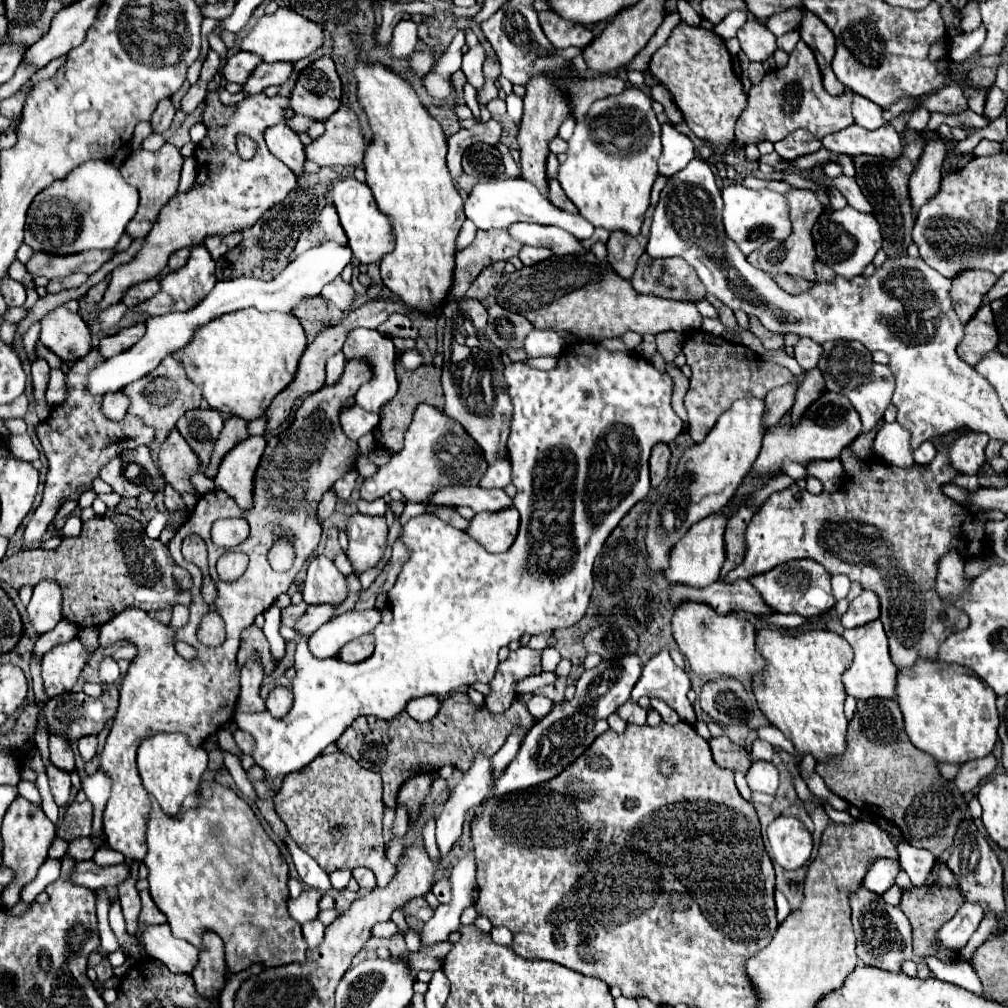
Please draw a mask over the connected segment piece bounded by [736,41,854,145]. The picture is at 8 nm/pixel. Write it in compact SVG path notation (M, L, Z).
M800 41L789 54L786 67L766 73L758 85L750 87L748 105L736 121L736 141L738 145L760 141L776 143L796 129L806 129L816 139L824 139L826 135L838 133L852 123L852 93L844 91L842 95L832 97L822 85L822 73L816 65L812 49L804 41Z

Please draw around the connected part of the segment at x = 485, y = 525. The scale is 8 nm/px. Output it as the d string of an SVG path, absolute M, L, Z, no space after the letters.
M514 507L500 509L498 513L476 513L474 519L470 519L466 533L488 553L502 553L514 543L518 521L520 517Z

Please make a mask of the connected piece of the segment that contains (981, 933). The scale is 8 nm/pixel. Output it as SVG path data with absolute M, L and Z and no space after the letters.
M989 913L980 922L978 929L974 932L968 943L959 953L963 960L970 962L974 951L998 928L998 921L993 913Z

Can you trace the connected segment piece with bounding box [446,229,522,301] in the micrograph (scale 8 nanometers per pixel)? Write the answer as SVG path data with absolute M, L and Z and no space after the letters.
M490 229L490 231L478 231L476 239L464 249L456 253L456 265L454 265L454 283L448 291L446 301L460 299L472 281L480 275L480 271L490 265L496 259L508 261L518 253L522 245L514 239L510 239L508 231L504 229Z

